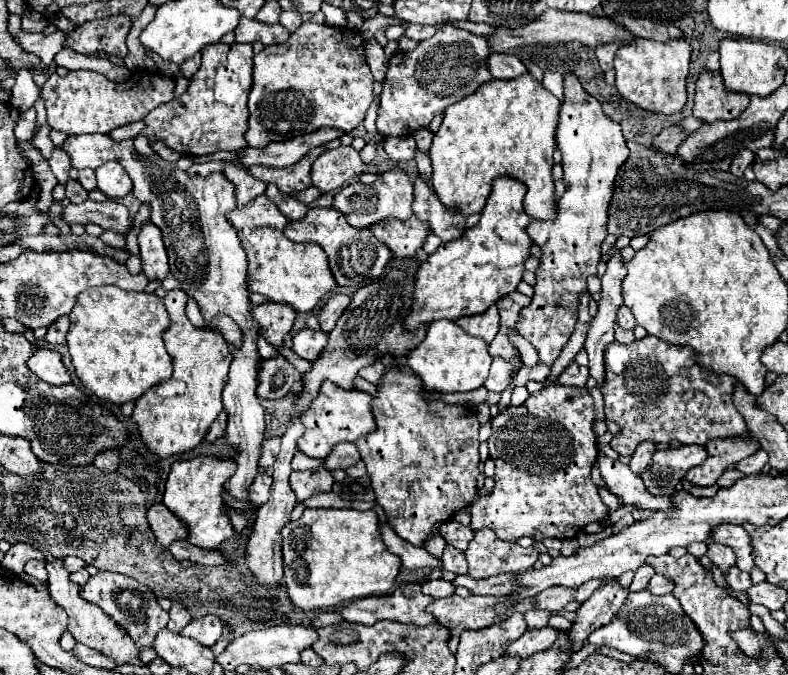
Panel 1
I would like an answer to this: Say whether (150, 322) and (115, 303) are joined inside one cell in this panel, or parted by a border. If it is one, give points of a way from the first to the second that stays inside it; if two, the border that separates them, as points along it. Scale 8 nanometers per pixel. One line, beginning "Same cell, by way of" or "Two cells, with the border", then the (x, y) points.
Same cell, by way of (129, 322)

